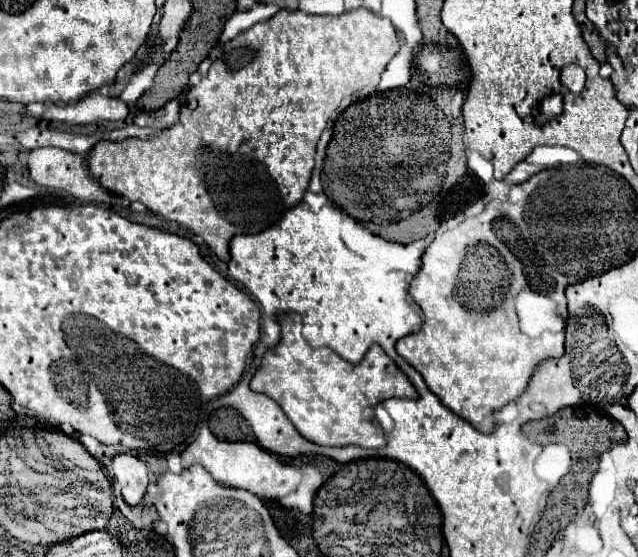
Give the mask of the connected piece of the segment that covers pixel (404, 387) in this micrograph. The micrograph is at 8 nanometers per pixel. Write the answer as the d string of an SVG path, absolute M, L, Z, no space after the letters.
M286 312L286 314L276 314L276 322L282 328L282 338L274 348L268 348L262 356L262 364L256 370L256 374L252 376L250 388L254 392L266 394L272 400L278 402L278 406L284 410L284 414L288 416L288 420L296 426L296 430L320 444L320 446L346 446L346 444L358 444L358 446L366 446L366 448L380 448L384 446L384 430L378 424L378 420L374 418L372 408L376 404L380 404L386 398L416 398L416 390L412 388L410 380L406 378L404 372L400 372L396 368L396 364L386 356L386 352L378 346L372 344L370 350L366 352L366 356L362 358L362 362L358 364L350 364L348 360L340 358L334 350L330 348L312 348L306 344L306 340L302 338L302 320L300 316L294 312Z

